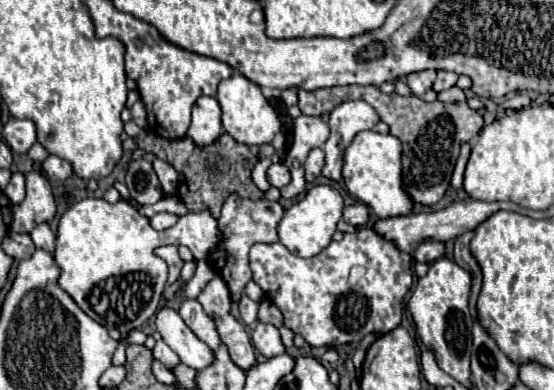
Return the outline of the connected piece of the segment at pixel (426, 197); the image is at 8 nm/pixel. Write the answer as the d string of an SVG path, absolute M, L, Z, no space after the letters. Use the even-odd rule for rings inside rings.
M347 85L347 87L329 87L329 89L317 89L317 91L305 91L295 89L299 97L299 109L303 115L327 115L337 105L351 101L351 99L363 99L367 101L385 121L391 129L391 135L395 135L399 141L403 141L403 189L405 193L421 205L435 205L447 191L451 173L455 167L455 161L459 157L459 147L465 141L473 139L473 133L479 133L483 129L483 117L479 111L473 111L467 107L467 103L425 103L419 97L401 97L397 93L381 93L379 87L367 85Z

